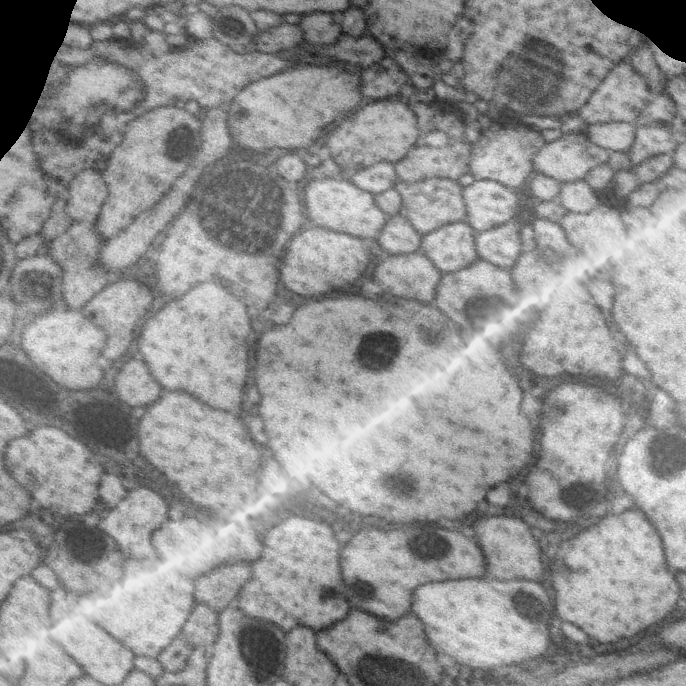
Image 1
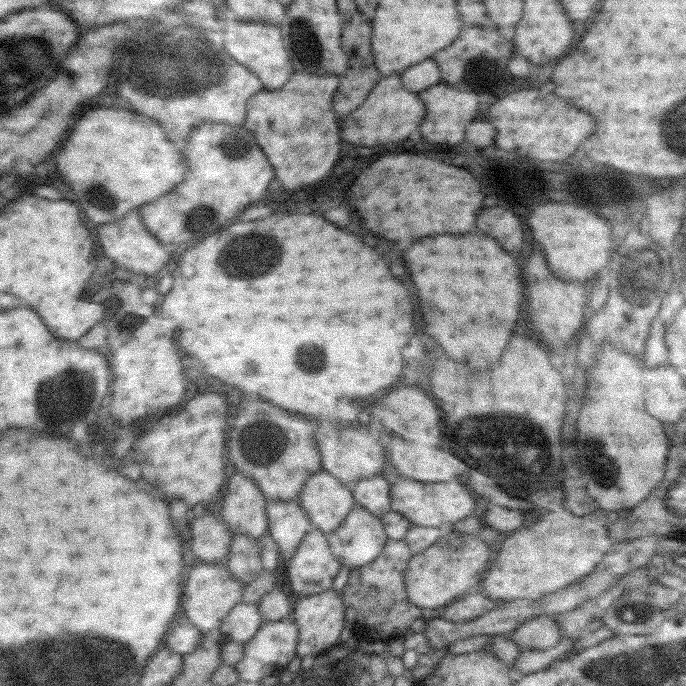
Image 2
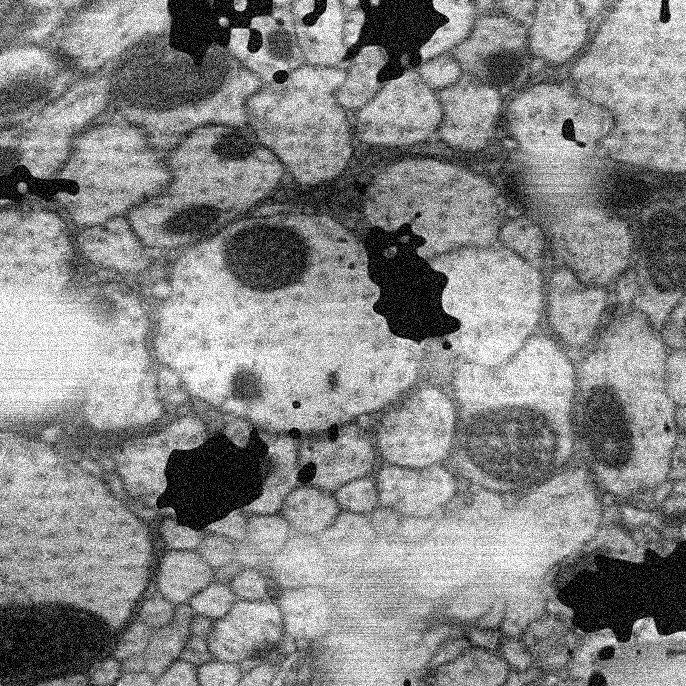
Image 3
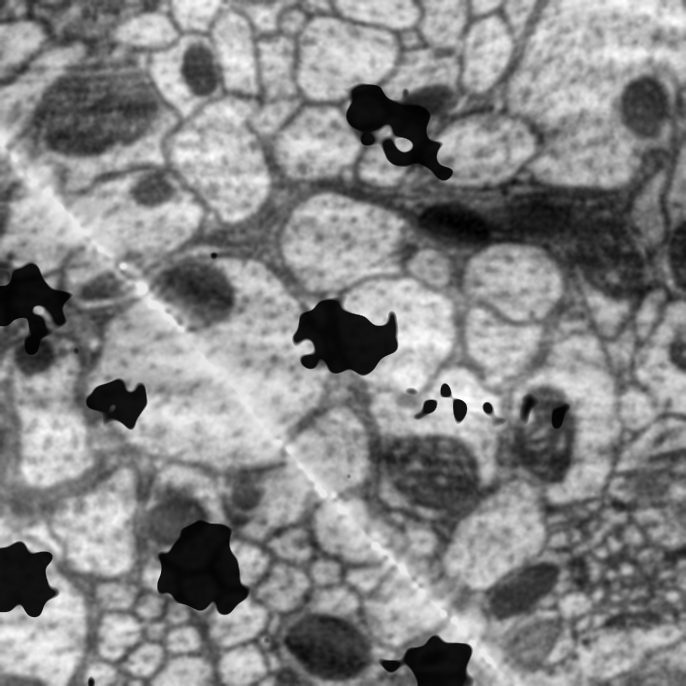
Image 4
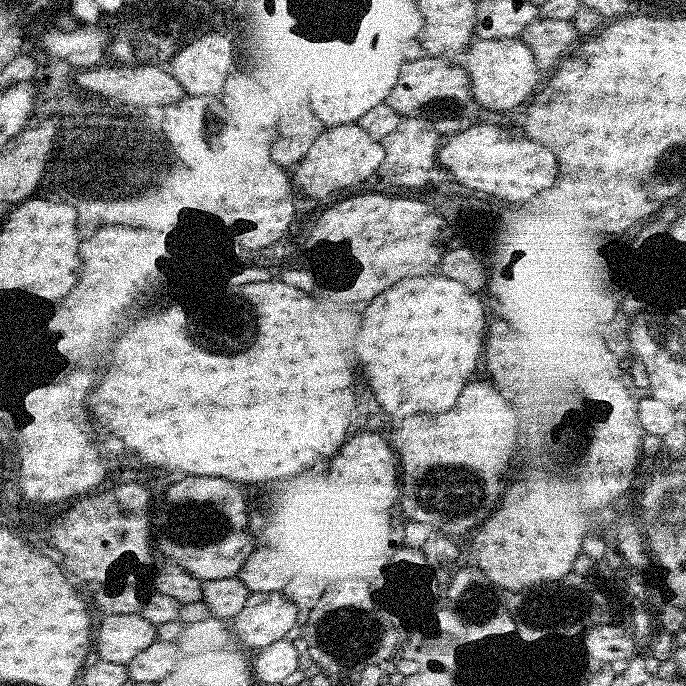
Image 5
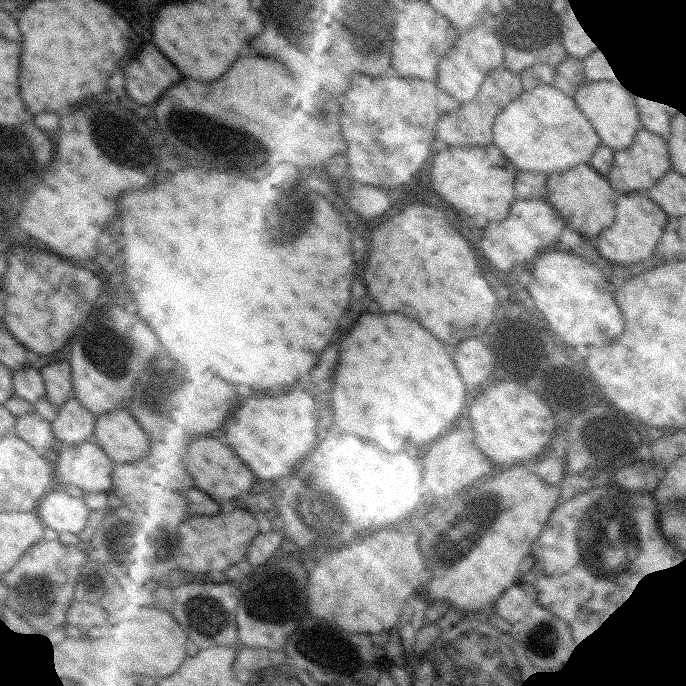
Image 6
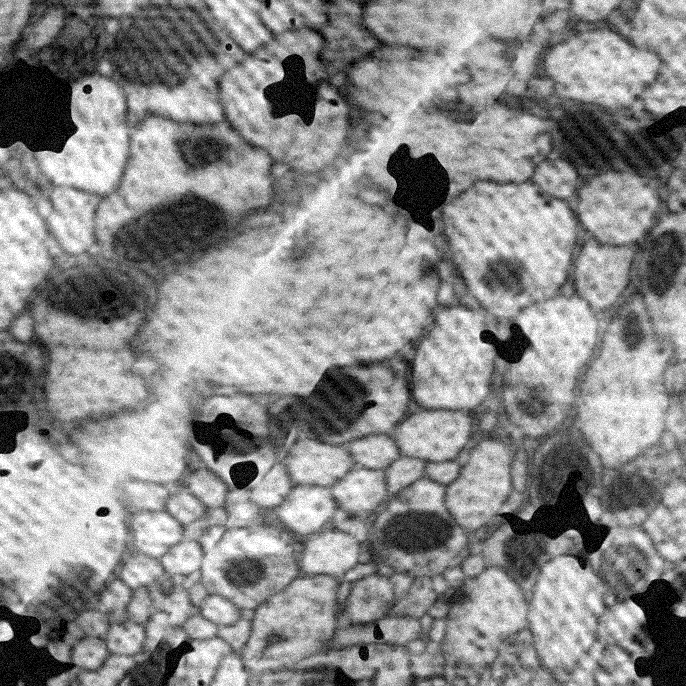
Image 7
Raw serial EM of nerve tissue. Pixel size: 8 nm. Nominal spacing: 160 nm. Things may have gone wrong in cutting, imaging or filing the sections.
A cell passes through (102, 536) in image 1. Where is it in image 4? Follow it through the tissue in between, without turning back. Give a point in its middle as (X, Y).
(424, 85)

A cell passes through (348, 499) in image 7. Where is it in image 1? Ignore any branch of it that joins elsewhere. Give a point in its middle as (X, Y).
(433, 202)

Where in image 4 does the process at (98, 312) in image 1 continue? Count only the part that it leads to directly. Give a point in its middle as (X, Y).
(500, 346)

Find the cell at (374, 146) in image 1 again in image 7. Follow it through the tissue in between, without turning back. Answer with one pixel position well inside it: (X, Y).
(475, 500)

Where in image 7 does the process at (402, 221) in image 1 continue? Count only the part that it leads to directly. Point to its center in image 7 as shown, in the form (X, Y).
(377, 452)

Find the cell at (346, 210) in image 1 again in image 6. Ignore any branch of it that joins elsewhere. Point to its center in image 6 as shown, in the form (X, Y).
(214, 467)

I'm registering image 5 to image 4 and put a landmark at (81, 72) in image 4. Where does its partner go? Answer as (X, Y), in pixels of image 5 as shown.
(101, 122)

